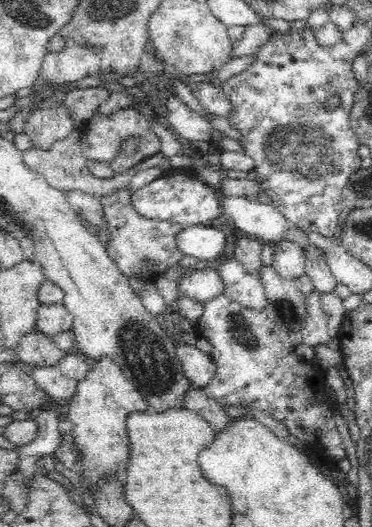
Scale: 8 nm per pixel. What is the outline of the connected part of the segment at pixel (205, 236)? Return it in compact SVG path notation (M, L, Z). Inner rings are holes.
M218 224L197 225L177 235L176 245L185 256L193 256L201 263L217 263L227 251L227 237Z

